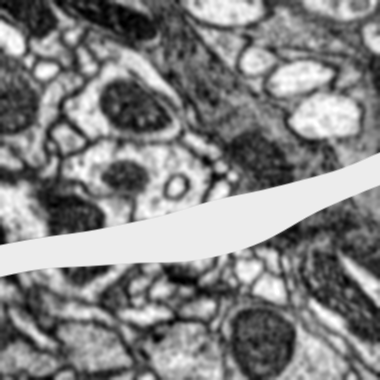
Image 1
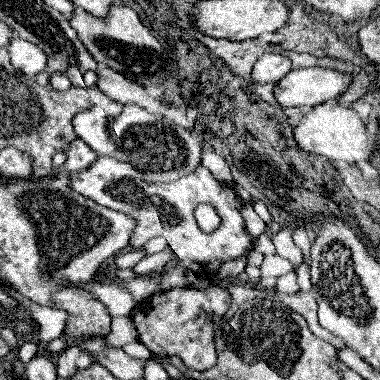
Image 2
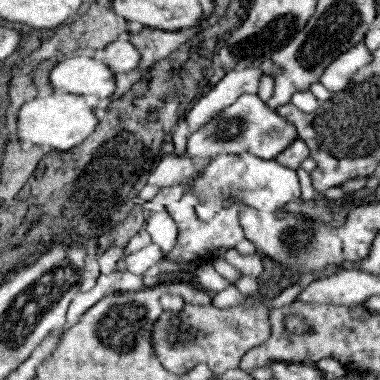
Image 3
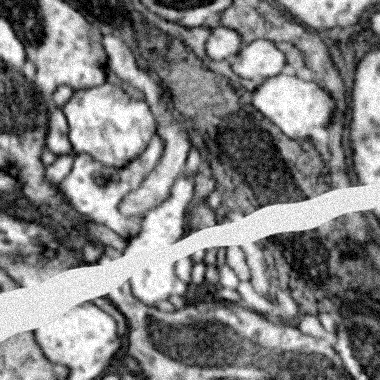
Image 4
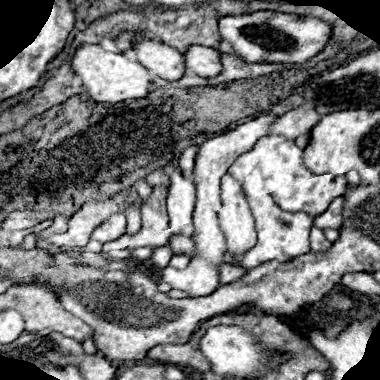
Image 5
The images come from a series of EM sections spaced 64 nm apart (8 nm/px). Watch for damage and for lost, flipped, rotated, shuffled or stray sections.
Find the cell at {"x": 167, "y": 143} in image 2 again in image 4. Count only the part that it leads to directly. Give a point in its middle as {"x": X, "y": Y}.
{"x": 108, "y": 124}

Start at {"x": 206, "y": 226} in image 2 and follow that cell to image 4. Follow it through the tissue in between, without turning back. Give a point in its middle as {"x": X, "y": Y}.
{"x": 151, "y": 273}

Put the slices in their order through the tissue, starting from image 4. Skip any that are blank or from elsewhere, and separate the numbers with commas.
4, 5, 3, 1, 2

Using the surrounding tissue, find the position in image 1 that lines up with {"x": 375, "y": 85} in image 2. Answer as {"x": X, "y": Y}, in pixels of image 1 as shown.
{"x": 376, "y": 74}

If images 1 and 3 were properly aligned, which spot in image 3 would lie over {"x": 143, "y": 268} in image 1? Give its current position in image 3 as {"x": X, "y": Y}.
{"x": 248, "y": 254}

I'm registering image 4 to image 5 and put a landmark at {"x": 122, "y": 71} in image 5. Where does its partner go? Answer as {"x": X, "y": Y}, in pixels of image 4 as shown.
{"x": 293, "y": 95}

